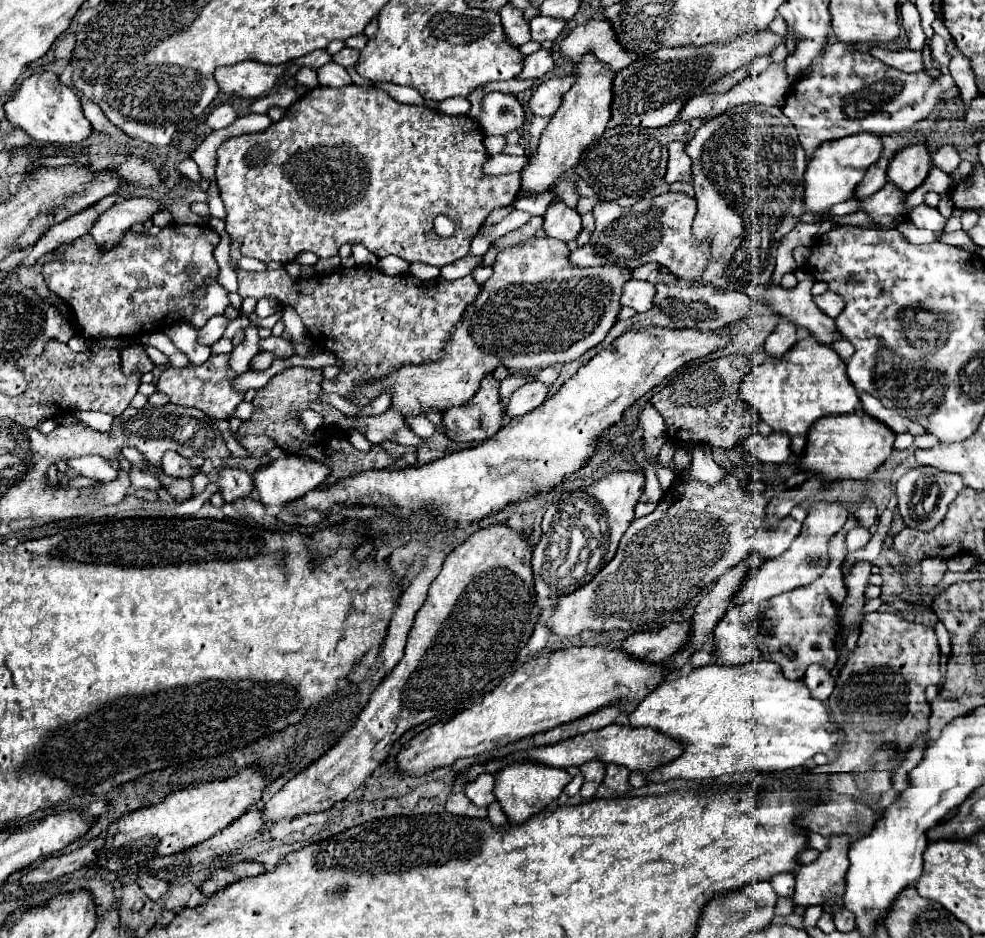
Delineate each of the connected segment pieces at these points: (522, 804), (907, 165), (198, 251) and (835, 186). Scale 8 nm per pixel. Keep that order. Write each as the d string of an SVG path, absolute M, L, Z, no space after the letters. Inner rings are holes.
M512 762L510 766L502 768L496 772L496 786L494 786L494 796L500 802L504 814L508 816L510 824L522 824L536 812L544 810L550 802L554 802L562 788L572 780L572 776L562 770L562 768L552 768L552 766L542 766L534 762Z
M912 144L896 152L896 156L888 164L886 176L890 184L908 194L924 182L930 166L932 160L926 144Z
M170 224L170 226L162 228L156 236L126 232L126 236L122 238L122 242L118 246L114 246L108 252L100 252L94 244L94 238L88 233L78 238L78 240L74 240L72 244L64 244L62 246L62 258L56 260L56 262L46 264L42 274L44 274L44 280L46 280L48 288L72 308L76 330L86 340L128 338L128 336L134 336L134 334L154 332L164 324L164 320L170 314L172 314L170 316L172 324L186 320L192 326L202 328L212 316L224 314L226 306L230 304L228 302L228 292L216 282L210 282L210 286L206 288L206 296L204 296L204 300L200 300L200 304L194 304L192 298L190 298L192 290L202 286L206 278L210 278L210 280L216 278L218 264L216 264L212 252L218 246L218 242L220 242L220 236L208 226ZM186 264L196 266L194 276L188 276L184 272Z
M866 132L852 134L852 136L846 136L842 140L832 140L832 142L822 144L814 152L812 160L808 162L806 174L804 174L804 188L806 188L804 204L806 204L806 210L818 214L818 212L828 210L832 204L850 200L856 184L864 178L866 170L874 162L880 160L882 152L884 152L882 138L874 136L874 134L866 134Z

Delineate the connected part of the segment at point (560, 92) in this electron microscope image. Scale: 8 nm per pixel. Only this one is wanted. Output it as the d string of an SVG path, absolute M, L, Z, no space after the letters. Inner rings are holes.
M564 76L564 78L550 78L544 80L530 98L530 110L536 116L554 116L558 106L562 104L562 96L572 88L576 76Z

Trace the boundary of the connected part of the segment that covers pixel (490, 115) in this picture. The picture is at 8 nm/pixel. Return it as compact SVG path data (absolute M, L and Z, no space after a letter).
M490 92L482 102L480 128L486 136L506 136L520 130L526 122L524 108L512 94Z

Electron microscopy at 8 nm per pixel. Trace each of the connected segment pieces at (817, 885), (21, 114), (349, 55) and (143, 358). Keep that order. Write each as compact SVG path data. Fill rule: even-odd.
M832 836L828 850L820 852L818 860L800 866L800 870L794 874L794 910L808 910L810 906L824 904L832 896L844 894L844 874L848 868L846 848L850 842L852 840L848 836Z
M40 72L26 78L18 92L4 104L4 110L14 126L22 128L38 142L80 144L92 132L92 126L82 112L80 98L72 88L64 86L54 72Z
M344 48L344 50L340 50L338 54L334 54L334 56L332 56L332 60L334 60L336 64L340 64L340 66L348 68L348 66L354 66L354 64L356 64L358 56L360 56L360 52L358 52L358 50Z
M136 344L136 346L126 346L120 350L120 368L124 376L132 376L132 374L144 374L144 372L152 372L154 364L150 362L144 346Z

